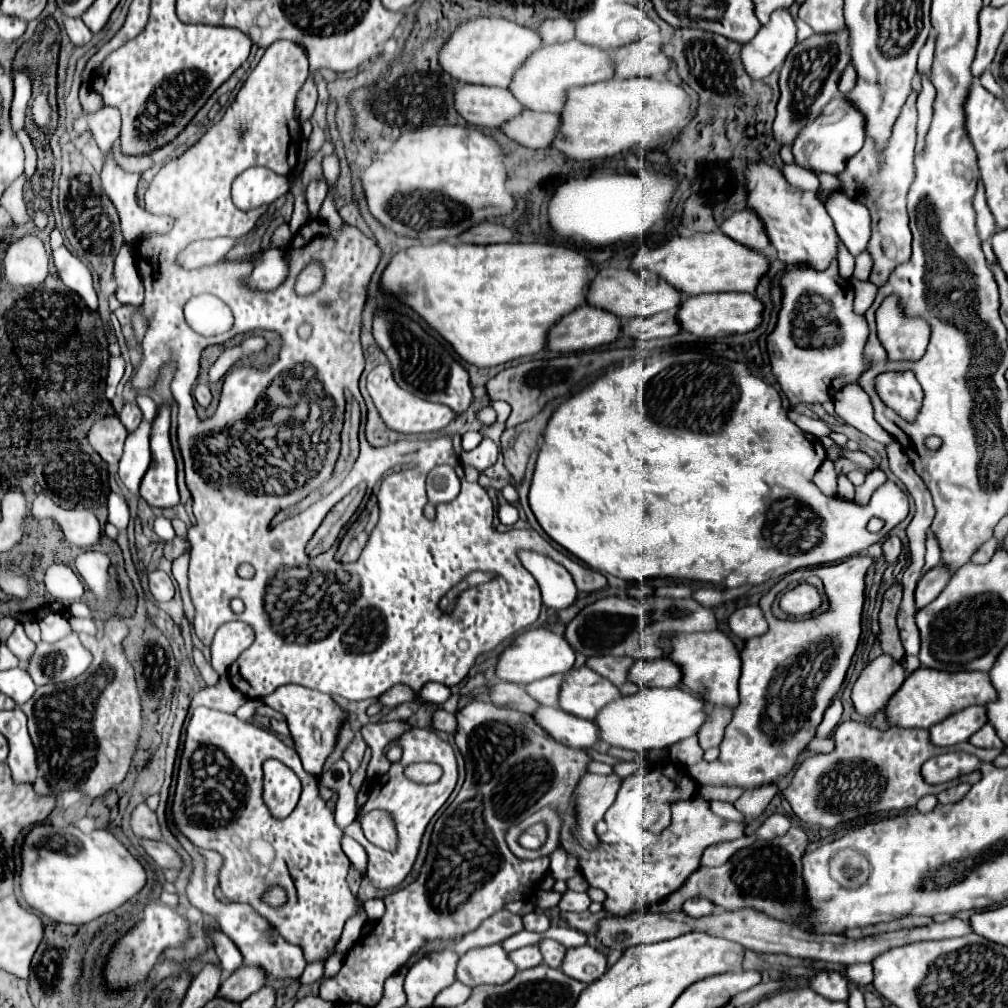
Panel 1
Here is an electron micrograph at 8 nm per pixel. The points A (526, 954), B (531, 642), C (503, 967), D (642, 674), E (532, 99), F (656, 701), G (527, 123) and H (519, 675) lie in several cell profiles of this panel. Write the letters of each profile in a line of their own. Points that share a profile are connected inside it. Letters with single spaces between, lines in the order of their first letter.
A
B H
C
D
E
F
G

